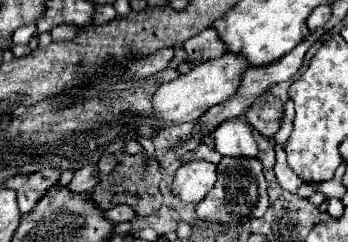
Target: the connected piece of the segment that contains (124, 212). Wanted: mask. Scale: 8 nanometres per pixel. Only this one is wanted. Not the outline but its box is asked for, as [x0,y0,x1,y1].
[107,207,135,223]

